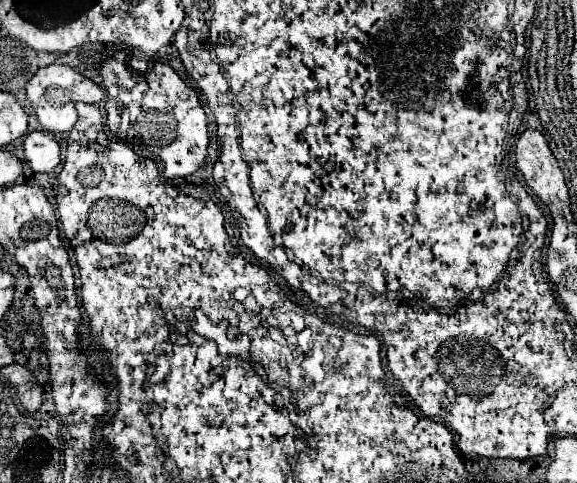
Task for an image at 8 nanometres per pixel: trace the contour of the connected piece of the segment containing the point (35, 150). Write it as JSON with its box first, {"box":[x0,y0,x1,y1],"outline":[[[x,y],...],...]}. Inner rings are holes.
{"box":[24,131,60,173],"outline":[[[32,131],[24,141],[24,155],[34,173],[50,173],[60,163],[60,143],[46,131]]]}

